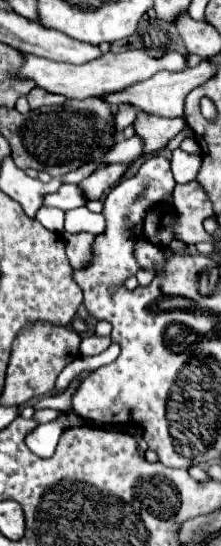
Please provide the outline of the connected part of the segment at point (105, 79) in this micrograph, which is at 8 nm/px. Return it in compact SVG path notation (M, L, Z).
M127 49L121 53L105 53L89 63L83 65L71 65L71 63L55 63L49 59L41 59L35 55L25 55L25 65L21 67L19 75L33 79L37 87L47 89L49 93L59 93L73 99L85 99L93 95L105 95L105 93L117 93L119 89L127 89L129 85L135 85L139 81L145 81L153 77L157 71L181 71L187 67L187 59L179 51L167 51L163 57L151 57L145 49Z

